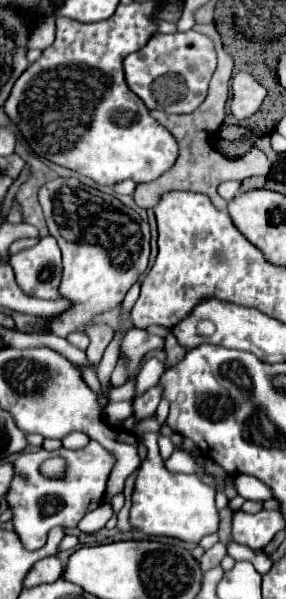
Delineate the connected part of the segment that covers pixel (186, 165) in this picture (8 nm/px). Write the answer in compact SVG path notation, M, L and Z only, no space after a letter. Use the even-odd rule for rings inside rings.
M196 24L194 26L196 32L200 34L206 34L208 38L212 38L212 42L216 44L216 52L218 52L218 68L214 72L214 80L210 82L210 88L208 88L208 94L206 94L206 100L190 114L164 114L164 112L158 112L158 110L152 110L152 116L162 124L166 126L176 138L178 138L178 144L180 144L180 156L174 164L174 168L170 168L170 172L162 174L156 182L150 182L150 184L140 184L134 192L134 200L138 206L142 208L152 208L160 194L162 192L168 192L168 190L192 190L192 192L202 192L206 196L210 196L212 204L218 208L218 210L226 210L226 202L224 198L220 198L218 194L218 182L226 182L226 180L244 180L244 178L250 178L250 176L260 176L262 174L262 162L266 162L266 154L260 152L260 150L250 150L248 154L240 156L240 158L226 158L222 156L216 148L210 146L210 136L214 136L218 132L218 128L222 126L224 122L224 116L226 116L226 100L228 100L228 84L230 84L230 78L232 78L232 68L234 68L234 60L230 54L224 52L222 48L222 40L220 40L220 34L216 32L216 28L212 24ZM196 164L196 180L190 178L190 168Z

